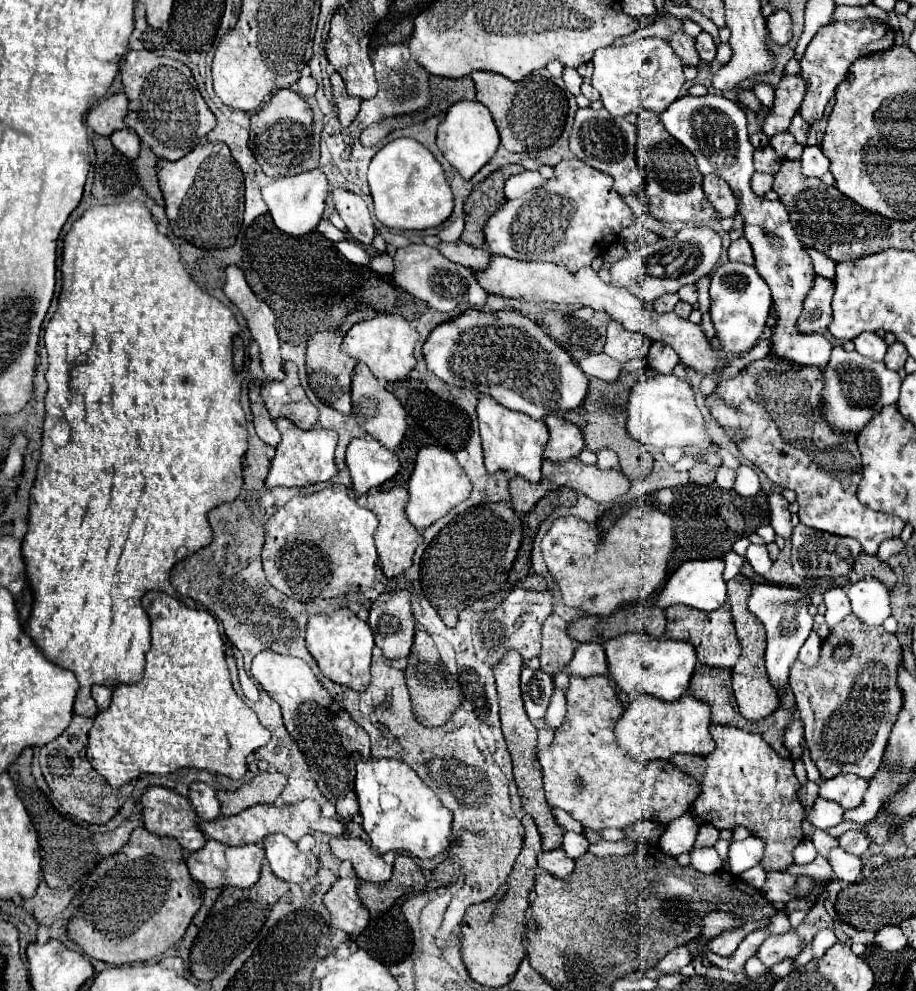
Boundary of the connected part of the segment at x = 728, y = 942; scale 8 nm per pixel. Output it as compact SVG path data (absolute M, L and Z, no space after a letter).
M760 919L760 921L744 923L744 925L742 925L742 931L730 931L730 933L724 933L724 935L712 939L712 941L708 943L708 949L710 949L712 953L718 953L718 955L731 955L750 931L764 929L766 923L770 923L770 921L768 921L768 919Z

